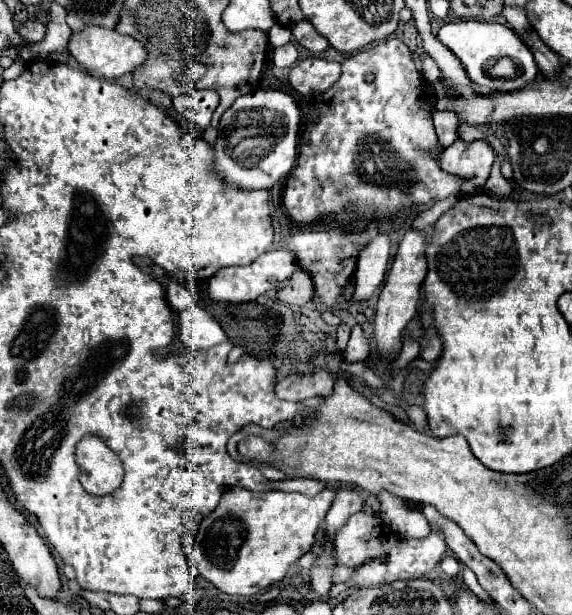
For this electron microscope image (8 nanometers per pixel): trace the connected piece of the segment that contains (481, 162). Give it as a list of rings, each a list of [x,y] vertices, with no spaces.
[[[455,140],[439,156],[439,166],[447,174],[455,174],[463,178],[465,184],[461,184],[461,194],[473,194],[481,190],[491,174],[493,162],[495,162],[495,154],[491,146],[483,140],[475,140],[471,144],[463,140]]]

